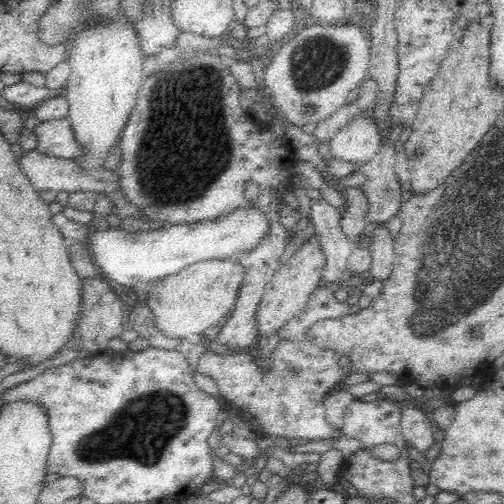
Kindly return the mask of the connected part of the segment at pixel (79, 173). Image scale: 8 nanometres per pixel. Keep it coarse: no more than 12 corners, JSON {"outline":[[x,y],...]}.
{"outline":[[38,152],[17,156],[20,171],[37,193],[56,190],[116,192],[119,171],[82,171],[72,159]]}

